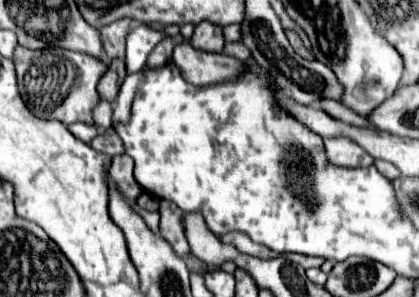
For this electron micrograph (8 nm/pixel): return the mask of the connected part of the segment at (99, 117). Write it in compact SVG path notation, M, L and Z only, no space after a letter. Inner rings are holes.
M99 100L97 106L93 108L93 122L99 130L107 130L111 126L111 114L113 114L113 108L107 100Z

